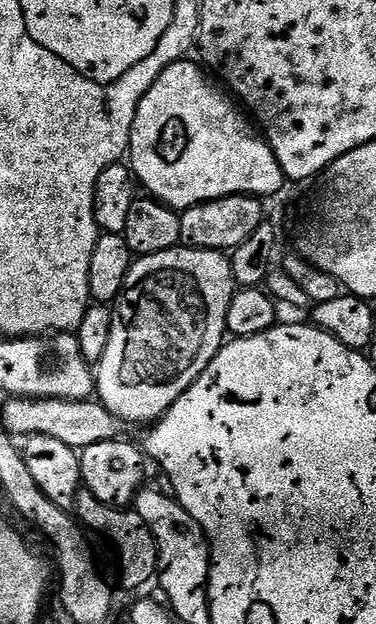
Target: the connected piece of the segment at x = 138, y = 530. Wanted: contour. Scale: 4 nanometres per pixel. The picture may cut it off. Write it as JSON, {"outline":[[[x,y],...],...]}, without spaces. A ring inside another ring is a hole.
{"outline":[[[82,490],[77,493],[75,512],[78,517],[85,516],[83,524],[90,533],[98,532],[113,547],[117,564],[121,567],[121,584],[127,591],[137,592],[140,588],[147,587],[152,580],[154,583],[158,579],[157,547],[149,531],[137,519],[136,511],[111,510],[108,504],[99,502],[95,494]]]}

